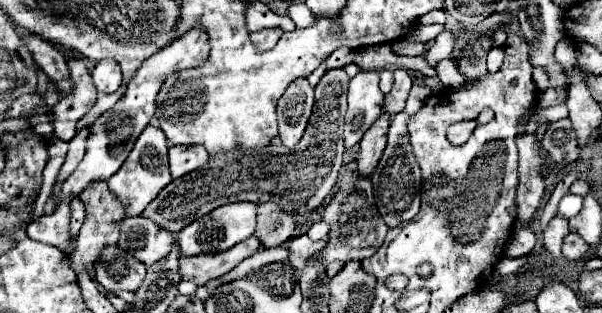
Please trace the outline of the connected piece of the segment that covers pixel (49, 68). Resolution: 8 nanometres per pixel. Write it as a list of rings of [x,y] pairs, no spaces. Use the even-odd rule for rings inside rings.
[[[23,35],[21,43],[31,51],[35,63],[49,75],[49,79],[53,79],[61,87],[63,93],[71,91],[67,61],[57,47],[53,47],[39,35]]]

